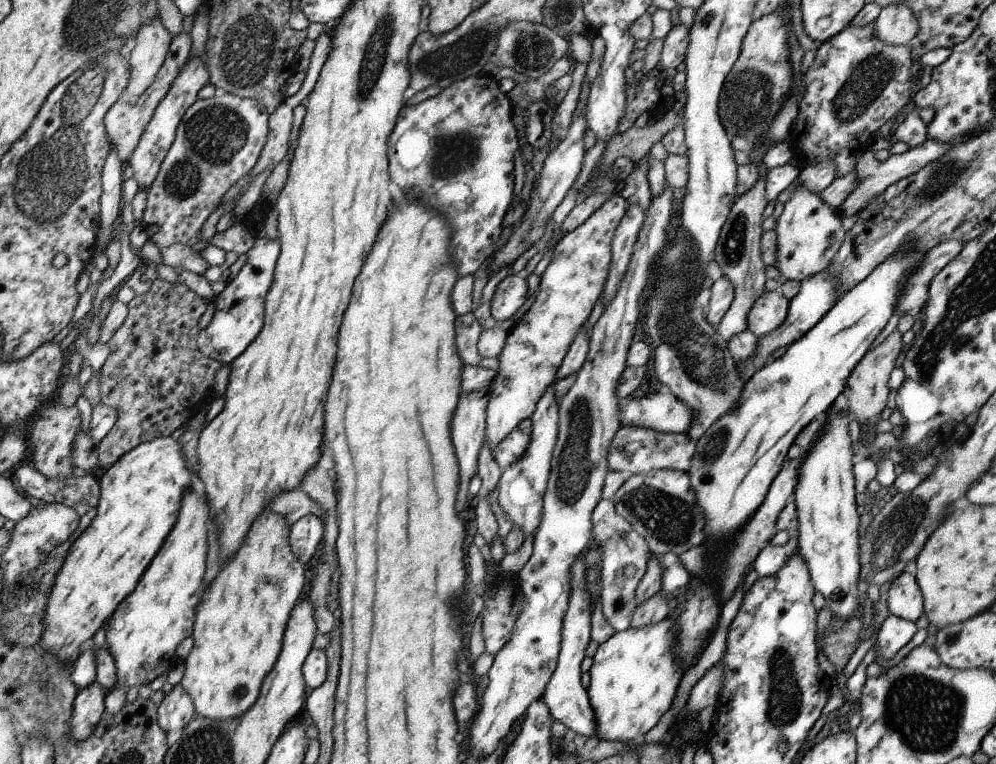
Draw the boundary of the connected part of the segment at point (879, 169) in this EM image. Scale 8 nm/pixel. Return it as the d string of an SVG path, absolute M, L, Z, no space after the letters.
M930 139L920 146L908 149L905 153L889 156L884 162L875 157L875 152L864 151L857 154L857 163L855 173L857 176L857 185L855 189L847 196L847 199L840 204L838 213L840 218L852 216L861 211L870 201L873 201L879 194L882 194L891 184L898 182L906 175L914 174L918 169L926 166L934 159L940 158L944 153L947 153L952 147L960 143L950 143L949 145Z

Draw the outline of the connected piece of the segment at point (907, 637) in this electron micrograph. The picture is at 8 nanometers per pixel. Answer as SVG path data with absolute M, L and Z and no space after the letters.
M888 616L880 626L874 644L876 655L887 661L893 658L916 635L917 626L913 621L903 620L898 616Z

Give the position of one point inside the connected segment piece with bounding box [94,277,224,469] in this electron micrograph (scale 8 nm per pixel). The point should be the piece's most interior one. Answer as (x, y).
(155, 376)

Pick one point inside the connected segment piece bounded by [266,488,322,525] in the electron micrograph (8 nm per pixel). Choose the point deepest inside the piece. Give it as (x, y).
(295, 504)

